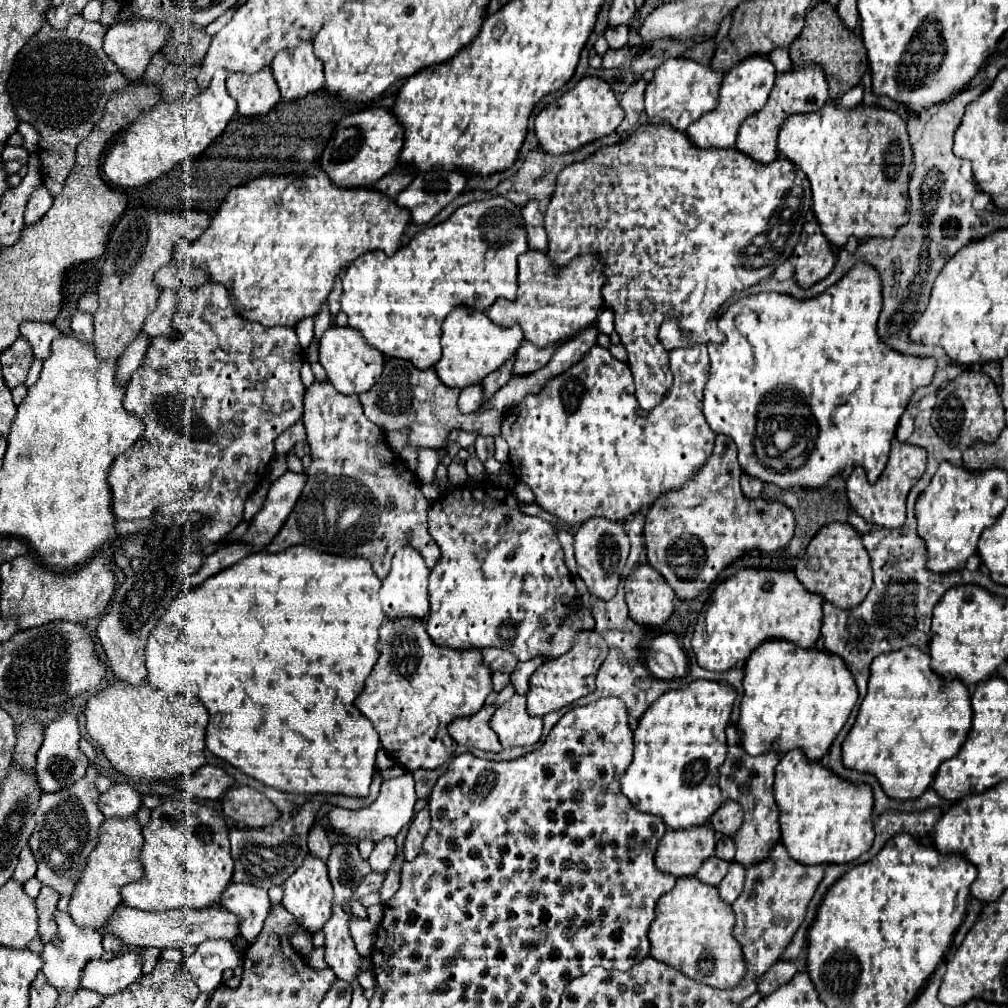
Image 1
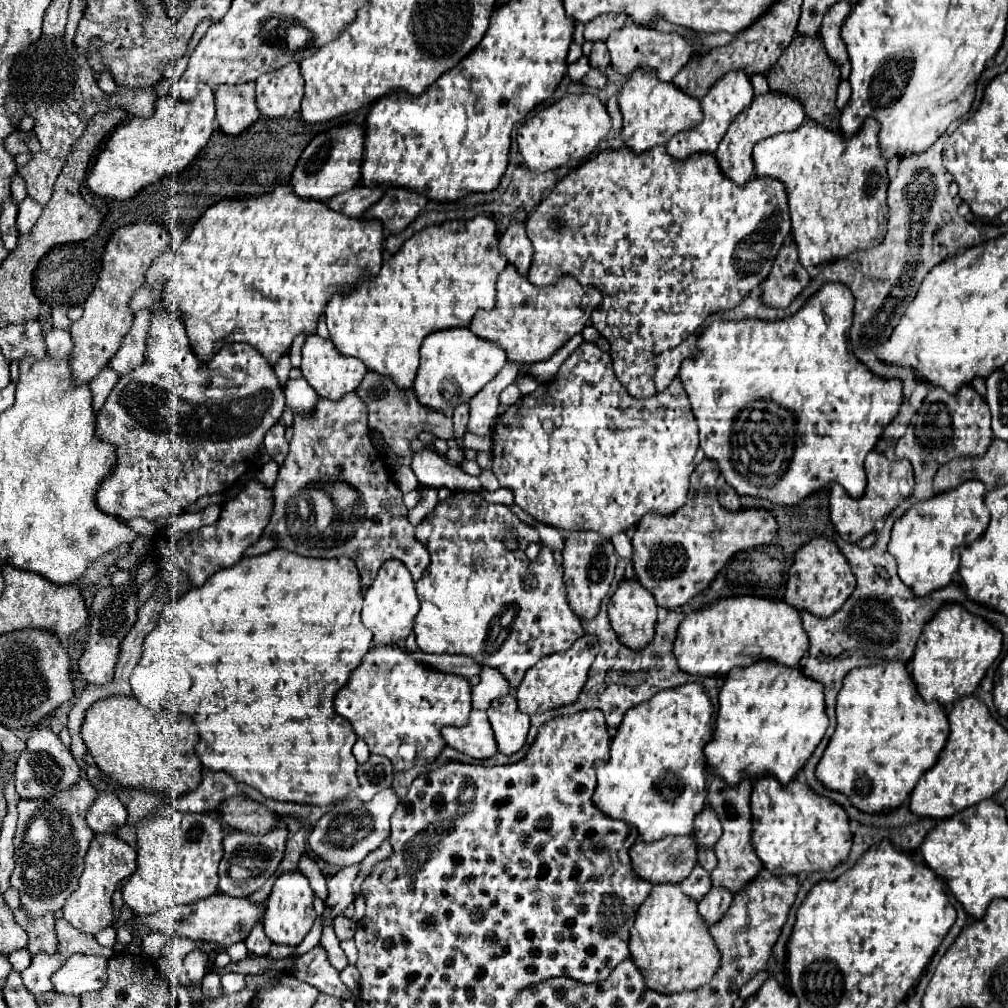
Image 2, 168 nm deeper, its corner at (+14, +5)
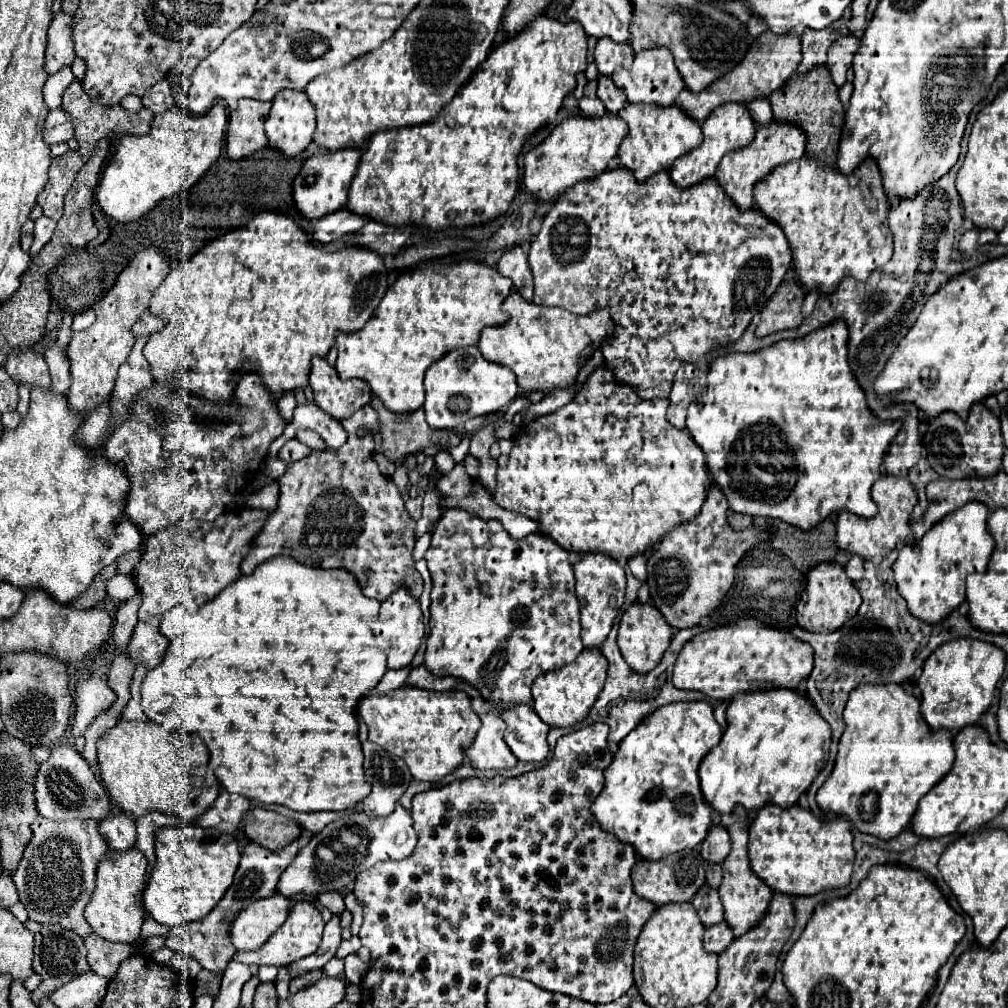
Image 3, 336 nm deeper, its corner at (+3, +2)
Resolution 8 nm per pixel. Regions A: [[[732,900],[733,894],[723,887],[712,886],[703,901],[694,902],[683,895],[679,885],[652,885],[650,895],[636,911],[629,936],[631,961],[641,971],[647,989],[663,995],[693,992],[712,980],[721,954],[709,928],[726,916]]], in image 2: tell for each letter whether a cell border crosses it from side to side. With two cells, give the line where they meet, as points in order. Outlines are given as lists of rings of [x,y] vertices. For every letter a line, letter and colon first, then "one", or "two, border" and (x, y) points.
A: two, border (698, 902), (696, 905), (698, 918), (709, 927)

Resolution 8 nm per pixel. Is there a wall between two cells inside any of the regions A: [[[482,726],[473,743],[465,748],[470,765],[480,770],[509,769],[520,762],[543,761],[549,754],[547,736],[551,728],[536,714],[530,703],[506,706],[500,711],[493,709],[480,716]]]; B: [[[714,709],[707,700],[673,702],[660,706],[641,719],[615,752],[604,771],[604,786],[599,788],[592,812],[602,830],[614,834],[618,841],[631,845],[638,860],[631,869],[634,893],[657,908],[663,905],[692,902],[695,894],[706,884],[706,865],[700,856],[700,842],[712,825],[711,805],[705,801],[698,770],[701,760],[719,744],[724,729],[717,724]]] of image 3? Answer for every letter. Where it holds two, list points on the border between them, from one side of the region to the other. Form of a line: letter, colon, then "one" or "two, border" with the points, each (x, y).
A: two, border (499, 712), (500, 718), (506, 726), (503, 735), (504, 742), (518, 760)
B: two, border (696, 850), (680, 850), (659, 860), (638, 858)

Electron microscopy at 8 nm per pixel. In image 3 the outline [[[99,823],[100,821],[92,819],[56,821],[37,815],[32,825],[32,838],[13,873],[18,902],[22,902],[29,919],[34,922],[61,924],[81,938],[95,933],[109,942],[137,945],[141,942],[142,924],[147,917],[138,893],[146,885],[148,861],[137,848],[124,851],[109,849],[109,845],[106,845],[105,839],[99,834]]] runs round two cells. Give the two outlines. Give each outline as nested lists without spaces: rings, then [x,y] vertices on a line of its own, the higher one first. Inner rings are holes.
[[[37,815],[32,825],[32,838],[13,873],[18,902],[25,906],[30,920],[41,924],[61,924],[81,938],[92,933],[84,918],[84,909],[95,890],[97,865],[109,851],[109,845],[99,834],[99,823],[92,819],[56,821]]]
[[[137,848],[124,851],[109,849],[104,854],[97,865],[95,890],[84,909],[84,918],[92,933],[109,942],[132,945],[141,942],[140,933],[147,915],[138,893],[146,885],[147,863],[145,856]]]

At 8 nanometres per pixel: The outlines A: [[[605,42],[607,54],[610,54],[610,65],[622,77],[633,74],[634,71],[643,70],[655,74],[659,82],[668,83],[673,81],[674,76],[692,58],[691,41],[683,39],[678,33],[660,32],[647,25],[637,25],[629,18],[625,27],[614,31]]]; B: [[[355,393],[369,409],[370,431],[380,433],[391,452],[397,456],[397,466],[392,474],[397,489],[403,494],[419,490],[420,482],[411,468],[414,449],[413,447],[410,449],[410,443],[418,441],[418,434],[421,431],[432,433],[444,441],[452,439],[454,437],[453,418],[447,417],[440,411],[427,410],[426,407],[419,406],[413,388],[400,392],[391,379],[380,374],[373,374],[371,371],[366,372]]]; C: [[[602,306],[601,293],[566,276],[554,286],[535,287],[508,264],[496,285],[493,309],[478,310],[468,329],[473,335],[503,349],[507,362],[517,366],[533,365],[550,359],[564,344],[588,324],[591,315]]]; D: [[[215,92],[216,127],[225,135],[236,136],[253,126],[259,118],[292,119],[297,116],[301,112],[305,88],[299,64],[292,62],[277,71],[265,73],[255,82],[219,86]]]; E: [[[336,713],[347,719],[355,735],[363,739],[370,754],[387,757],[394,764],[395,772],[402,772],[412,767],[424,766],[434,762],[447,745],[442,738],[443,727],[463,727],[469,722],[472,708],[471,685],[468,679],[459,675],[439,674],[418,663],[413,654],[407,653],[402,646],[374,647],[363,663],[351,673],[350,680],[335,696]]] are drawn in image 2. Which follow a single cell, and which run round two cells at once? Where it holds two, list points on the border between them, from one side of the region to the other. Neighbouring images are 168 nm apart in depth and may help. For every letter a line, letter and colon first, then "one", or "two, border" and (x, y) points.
A: one
B: one
C: one
D: two, border (255, 82), (254, 102), (261, 117)
E: one

